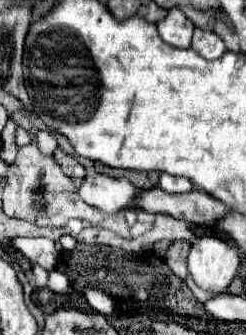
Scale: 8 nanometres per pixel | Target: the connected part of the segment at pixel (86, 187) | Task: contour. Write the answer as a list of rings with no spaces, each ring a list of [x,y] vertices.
[[[107,175],[85,177],[77,189],[77,195],[85,203],[89,203],[105,213],[117,213],[117,211],[131,207],[137,193],[139,193],[139,189],[133,187],[125,177],[113,179]]]

